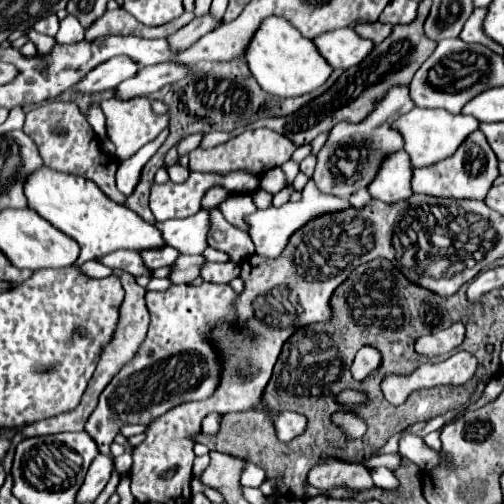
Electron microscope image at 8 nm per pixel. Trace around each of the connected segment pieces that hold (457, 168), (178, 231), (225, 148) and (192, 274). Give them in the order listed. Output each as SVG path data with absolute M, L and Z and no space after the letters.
M474 132L468 140L458 148L450 160L442 160L442 164L434 164L430 168L414 168L412 190L418 194L428 194L436 198L456 198L456 200L486 200L488 190L492 188L494 180L500 176L498 172L498 158L490 148L484 134Z
M202 208L184 220L166 220L156 226L162 230L166 244L180 254L202 254L208 248L210 208Z
M258 128L258 130L246 130L242 134L238 134L236 138L232 138L226 144L220 144L212 150L196 150L190 152L190 170L198 170L198 172L220 172L227 174L230 170L250 170L252 174L262 176L266 170L274 168L274 166L282 166L284 162L290 160L292 152L296 150L296 146L286 140L286 136L276 134L272 130L266 128Z
M180 256L174 262L174 270L170 274L172 284L184 284L184 282L194 282L200 276L200 270L204 266L206 258L202 256Z

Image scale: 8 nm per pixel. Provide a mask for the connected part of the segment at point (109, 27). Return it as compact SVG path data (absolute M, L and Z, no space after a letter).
M118 8L118 10L112 10L112 12L110 10L104 12L104 16L100 16L96 22L92 22L86 28L86 40L94 40L94 38L104 36L104 34L134 34L134 36L142 36L142 38L168 38L170 34L174 34L176 30L186 26L190 20L194 20L194 14L184 12L182 16L178 16L176 20L172 20L168 24L150 28L150 26L140 24L126 10Z

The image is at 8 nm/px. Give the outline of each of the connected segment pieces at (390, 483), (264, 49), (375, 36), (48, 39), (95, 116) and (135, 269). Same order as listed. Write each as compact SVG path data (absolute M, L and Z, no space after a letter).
M374 468L372 480L374 480L374 486L384 488L384 490L396 490L398 488L398 478L388 468Z
M270 16L260 24L244 58L260 88L278 98L296 98L314 92L334 72L334 68L318 54L316 44L278 16Z
M358 24L354 30L363 38L370 38L375 44L380 44L390 34L390 24Z
M28 28L28 30L26 30L26 38L28 38L28 40L32 40L32 42L36 44L38 52L48 52L48 50L56 44L56 40L54 40L52 36L40 34L40 32L36 32L34 28Z
M90 108L90 112L86 114L86 118L88 118L88 122L90 122L90 126L94 128L94 132L100 136L100 138L104 138L106 136L106 118L104 118L104 114L102 114L102 110L100 108Z
M112 252L110 256L104 256L100 262L108 268L122 268L132 276L148 276L148 278L152 276L152 270L144 264L138 252Z

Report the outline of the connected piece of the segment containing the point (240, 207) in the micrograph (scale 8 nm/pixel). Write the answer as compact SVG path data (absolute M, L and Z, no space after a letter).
M250 194L230 196L230 198L226 198L224 202L220 202L216 208L222 212L222 216L224 216L232 226L236 226L236 228L240 228L240 230L244 230L244 232L250 230L250 226L246 224L244 218L246 218L248 214L254 214L254 212L258 210Z

